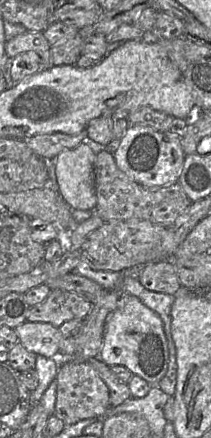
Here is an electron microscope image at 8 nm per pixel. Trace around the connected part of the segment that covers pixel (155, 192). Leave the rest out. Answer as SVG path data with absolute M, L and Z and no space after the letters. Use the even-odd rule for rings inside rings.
M105 149L96 155L94 162L94 186L97 197L94 213L104 222L114 220L146 220L165 228L172 226L191 205L190 199L177 182L164 187L144 187L118 169L114 154Z

